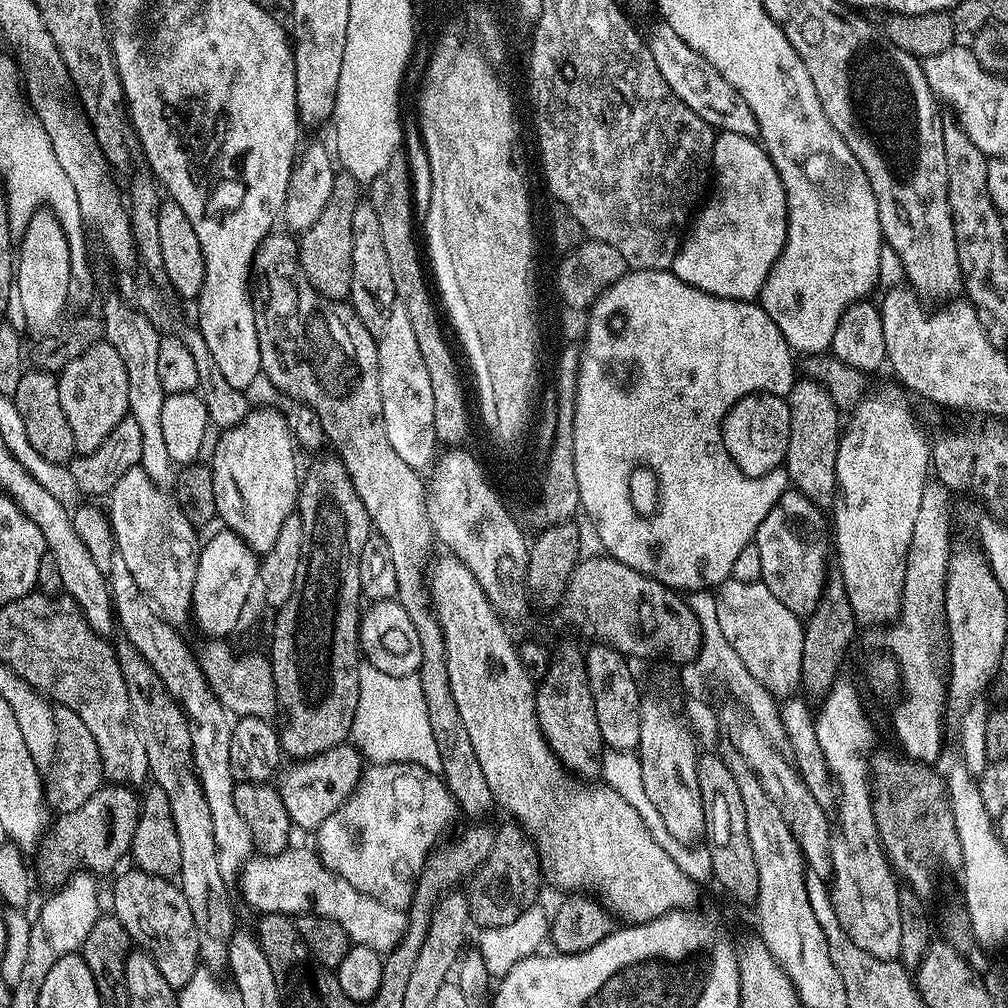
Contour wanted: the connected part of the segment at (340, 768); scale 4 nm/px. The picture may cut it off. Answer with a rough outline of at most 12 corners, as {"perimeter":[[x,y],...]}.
{"perimeter":[[351,743],[285,767],[297,829],[319,828],[352,796],[362,760]]}

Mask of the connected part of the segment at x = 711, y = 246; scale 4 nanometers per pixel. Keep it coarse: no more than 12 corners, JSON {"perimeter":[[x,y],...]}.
{"perimeter":[[720,132],[670,270],[755,301],[786,246],[763,144]]}

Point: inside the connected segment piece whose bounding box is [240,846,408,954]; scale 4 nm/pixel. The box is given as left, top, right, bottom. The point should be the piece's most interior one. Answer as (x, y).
(295, 882)

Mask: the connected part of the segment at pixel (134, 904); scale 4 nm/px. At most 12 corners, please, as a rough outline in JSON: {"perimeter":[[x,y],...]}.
{"perimeter":[[122,873],[111,911],[181,990],[202,964],[171,879]]}

